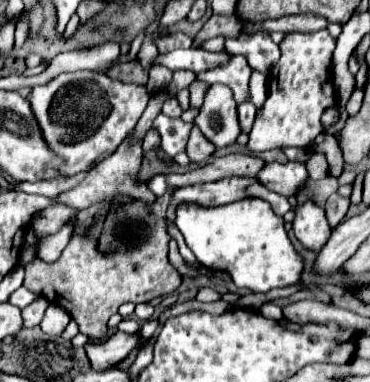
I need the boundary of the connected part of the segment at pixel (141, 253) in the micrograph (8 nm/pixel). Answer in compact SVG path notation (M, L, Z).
M170 193L158 197L152 209L148 209L142 201L134 203L120 203L118 217L134 219L142 223L142 231L146 231L146 241L142 241L130 253L112 253L104 255L98 251L96 241L88 235L76 235L66 245L64 253L56 263L44 263L42 259L34 259L28 263L24 287L34 293L44 295L50 303L56 301L62 309L66 309L72 319L80 325L80 333L88 335L90 339L104 339L108 331L108 319L118 311L122 303L144 303L156 297L164 297L174 293L180 283L182 275L172 267L168 261L168 233L164 215L170 205Z

